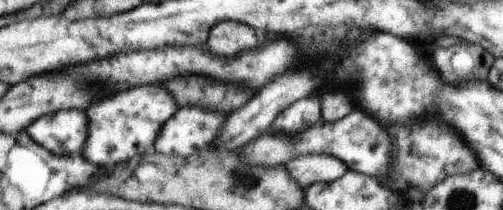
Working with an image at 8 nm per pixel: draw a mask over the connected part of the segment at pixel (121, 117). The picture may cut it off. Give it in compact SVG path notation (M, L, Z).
M141 85L125 91L117 91L111 97L99 99L93 107L85 109L89 115L89 141L85 143L85 151L80 154L90 163L97 165L113 165L127 162L129 158L144 154L151 149L153 139L157 137L159 127L177 111L173 99L163 87Z

